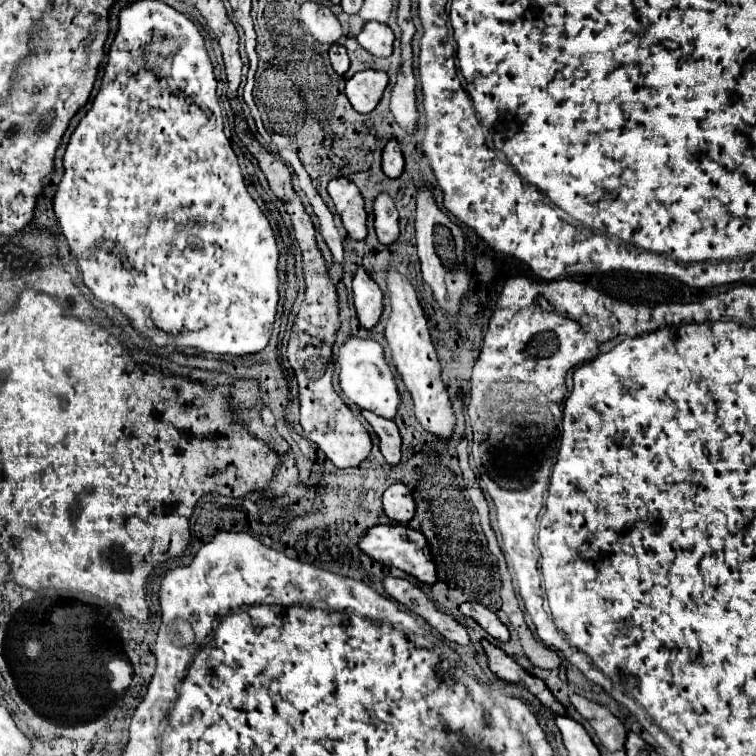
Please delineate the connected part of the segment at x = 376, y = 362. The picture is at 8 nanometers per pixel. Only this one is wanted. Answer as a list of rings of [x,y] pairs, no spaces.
[[[350,335],[348,341],[340,347],[338,359],[340,359],[340,369],[342,369],[340,387],[344,395],[360,409],[368,409],[384,419],[394,419],[398,405],[400,405],[400,395],[398,395],[392,369],[384,359],[382,345],[376,343],[374,339],[360,339],[360,337]]]

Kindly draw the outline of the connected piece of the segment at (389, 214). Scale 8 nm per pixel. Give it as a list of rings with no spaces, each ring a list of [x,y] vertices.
[[[378,195],[374,203],[374,227],[382,245],[392,245],[398,239],[398,211],[390,195]]]

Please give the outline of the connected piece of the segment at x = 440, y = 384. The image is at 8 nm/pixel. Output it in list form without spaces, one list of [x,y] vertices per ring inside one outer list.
[[[390,269],[388,275],[388,289],[390,289],[390,299],[392,299],[392,313],[386,325],[386,339],[392,349],[392,359],[396,369],[400,371],[404,385],[412,393],[414,399],[414,411],[420,421],[420,425],[434,437],[448,441],[452,437],[456,417],[450,405],[450,397],[446,391],[444,381],[440,379],[440,361],[432,345],[432,337],[428,331],[428,323],[424,317],[424,311],[418,303],[414,287],[408,283],[404,275],[398,275],[396,269]]]

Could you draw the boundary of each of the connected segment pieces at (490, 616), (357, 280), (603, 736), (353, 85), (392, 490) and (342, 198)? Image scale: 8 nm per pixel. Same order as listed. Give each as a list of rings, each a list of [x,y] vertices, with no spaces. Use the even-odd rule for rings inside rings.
[[[462,603],[460,605],[460,611],[468,617],[472,617],[484,631],[488,631],[494,639],[498,641],[508,641],[510,639],[510,633],[508,633],[508,627],[496,617],[496,613],[492,613],[490,609],[486,609],[484,605],[480,603]]]
[[[358,267],[352,281],[352,289],[354,289],[354,305],[358,319],[366,329],[372,329],[384,311],[384,301],[382,301],[384,295],[380,287],[372,281],[372,277],[364,271],[364,267]]]
[[[570,695],[570,703],[576,707],[576,711],[588,719],[588,723],[592,725],[596,737],[600,739],[600,743],[610,751],[620,751],[624,749],[626,743],[626,727],[602,705],[588,701],[582,695]]]
[[[358,71],[346,83],[346,95],[358,113],[370,113],[382,99],[388,85],[388,75],[384,71]]]
[[[396,483],[396,485],[390,485],[384,495],[382,495],[382,501],[384,501],[384,511],[386,515],[392,519],[392,521],[398,521],[398,523],[408,523],[412,519],[412,515],[416,513],[416,505],[414,505],[414,499],[412,499],[412,493],[408,491],[408,487],[404,487],[402,483]]]
[[[336,177],[328,183],[328,193],[336,205],[338,215],[342,217],[342,223],[348,231],[348,235],[356,241],[364,241],[368,235],[366,229],[366,209],[364,209],[364,197],[360,189],[346,177]]]

